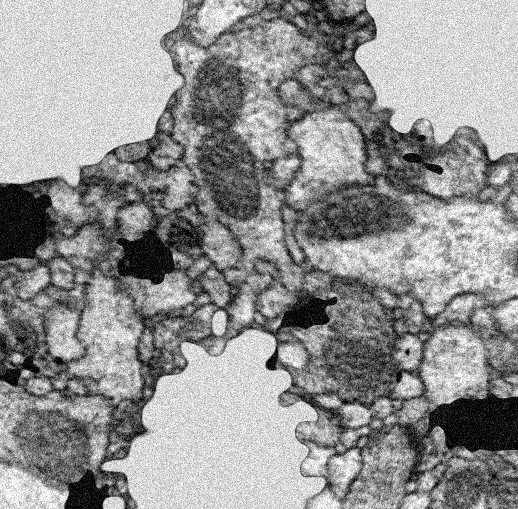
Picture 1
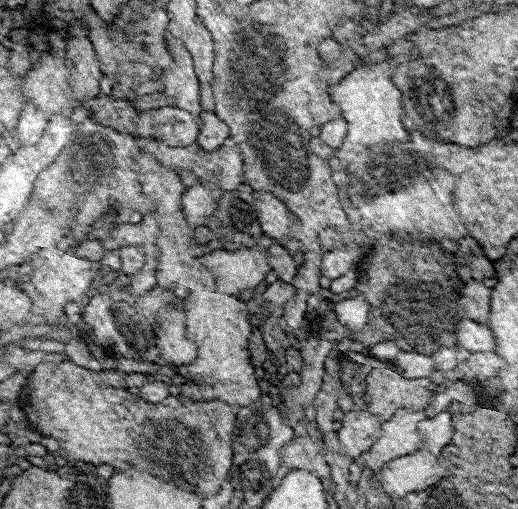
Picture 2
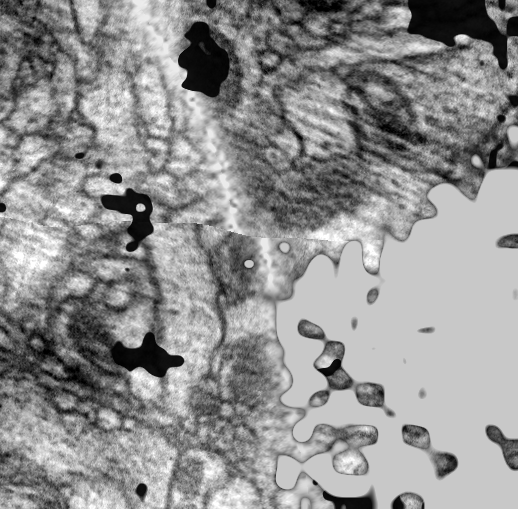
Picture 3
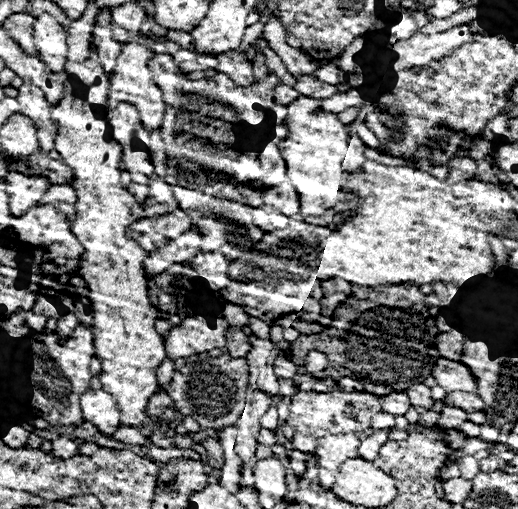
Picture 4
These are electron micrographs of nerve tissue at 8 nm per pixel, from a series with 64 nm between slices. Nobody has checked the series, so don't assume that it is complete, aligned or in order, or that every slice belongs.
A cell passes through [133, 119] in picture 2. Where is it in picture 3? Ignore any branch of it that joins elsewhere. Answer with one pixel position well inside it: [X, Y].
[71, 136]

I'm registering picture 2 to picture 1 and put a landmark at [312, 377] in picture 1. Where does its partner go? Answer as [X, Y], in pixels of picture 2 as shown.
[371, 328]

